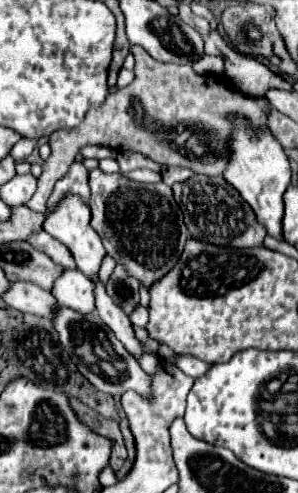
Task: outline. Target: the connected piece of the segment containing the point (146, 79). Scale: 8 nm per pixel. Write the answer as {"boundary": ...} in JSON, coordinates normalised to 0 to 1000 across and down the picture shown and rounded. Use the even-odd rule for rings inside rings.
{"boundary":[[[443,95],[443,112],[453,120],[450,152],[456,156],[430,176],[396,181],[396,185],[369,185],[356,205],[329,217],[309,217],[289,229],[289,241],[262,258],[221,258],[208,266],[181,266],[181,274],[168,274],[161,290],[174,298],[174,314],[148,327],[141,355],[128,359],[128,383],[107,396],[107,404],[87,412],[87,420],[101,420],[107,428],[128,428],[128,432],[161,428],[154,412],[161,412],[161,400],[174,396],[188,367],[221,355],[228,339],[248,331],[248,318],[262,314],[262,306],[282,294],[349,294],[349,298],[403,302],[403,306],[456,306],[456,310],[503,318],[530,335],[638,339],[658,351],[745,355],[745,347],[765,331],[758,323],[765,323],[765,278],[772,278],[772,254],[758,249],[758,233],[799,229],[799,233],[826,233],[859,254],[893,254],[899,205],[859,209],[852,201],[805,193],[779,172],[765,172],[758,160],[738,160],[718,152],[664,152],[644,140],[644,132],[530,128],[523,120],[490,112],[490,103],[477,95]]]}

